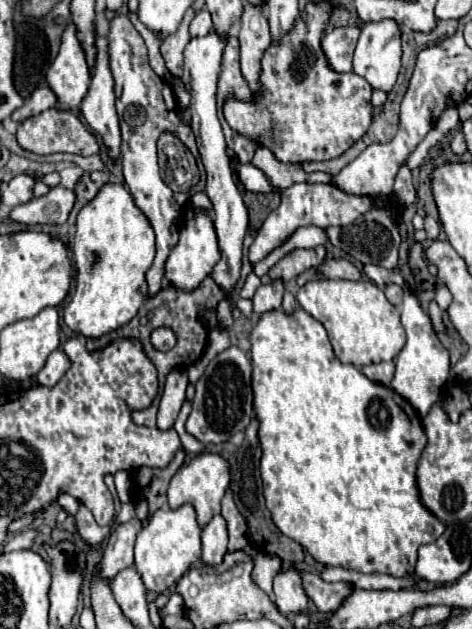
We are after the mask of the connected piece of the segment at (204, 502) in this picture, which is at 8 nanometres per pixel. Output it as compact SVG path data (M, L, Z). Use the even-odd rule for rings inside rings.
M213 452L195 454L171 478L169 490L167 490L169 506L171 508L179 508L185 502L193 504L195 510L197 510L199 526L205 526L215 514L219 514L219 510L221 510L221 498L225 496L225 492L229 488L229 482L231 482L231 466L229 466L229 462L223 456L213 454Z

